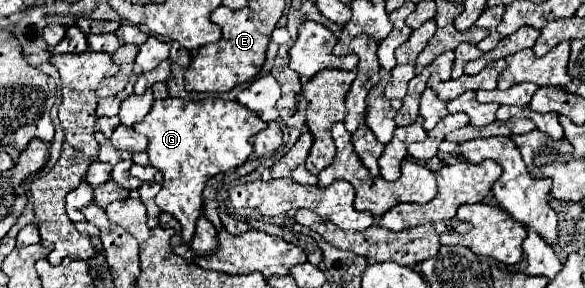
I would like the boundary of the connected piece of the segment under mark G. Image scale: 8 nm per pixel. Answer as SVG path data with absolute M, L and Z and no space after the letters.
M165 98L155 100L151 112L133 128L149 138L147 154L151 166L163 172L163 188L155 196L157 206L179 220L183 240L191 242L195 222L203 212L201 194L207 180L213 174L241 166L253 152L251 138L265 128L265 122L253 110L231 100L207 98L187 102L183 98Z

